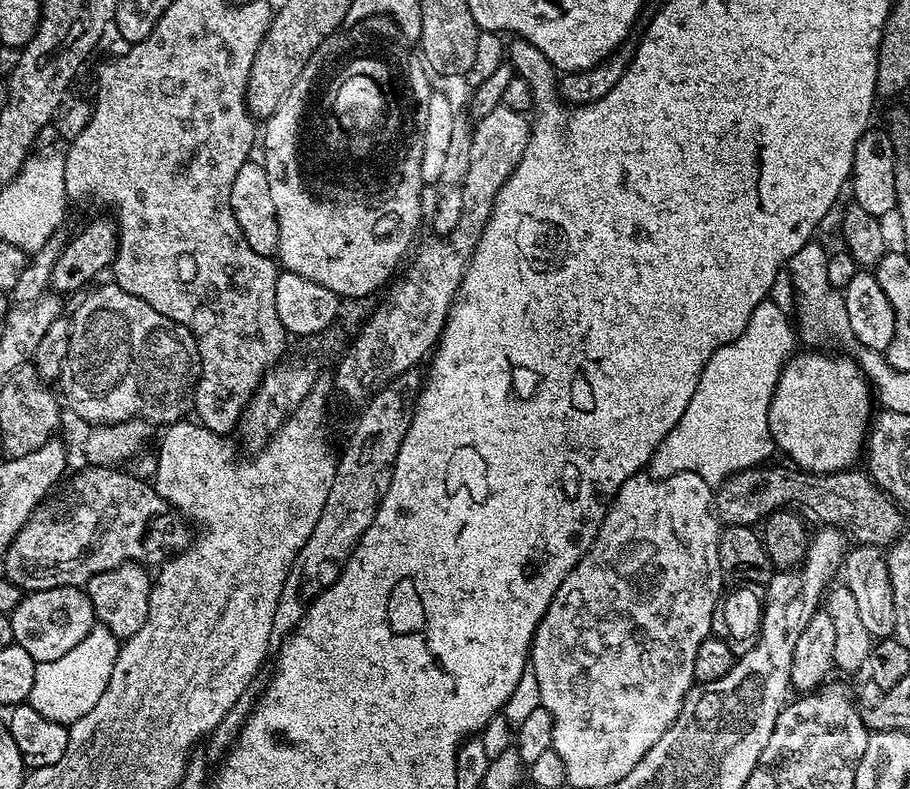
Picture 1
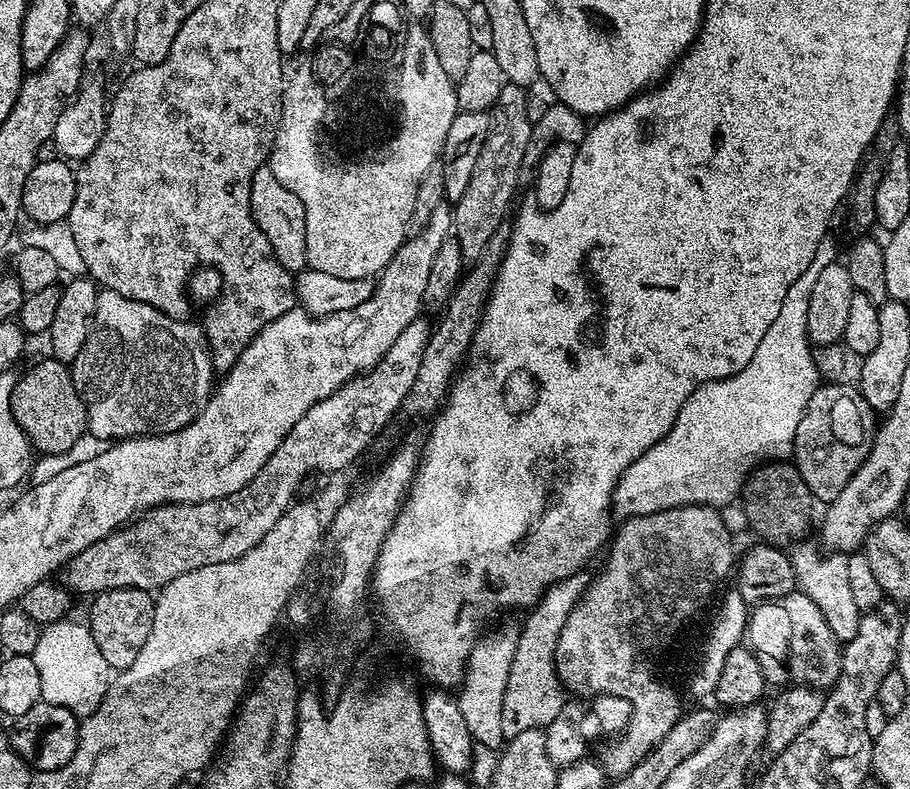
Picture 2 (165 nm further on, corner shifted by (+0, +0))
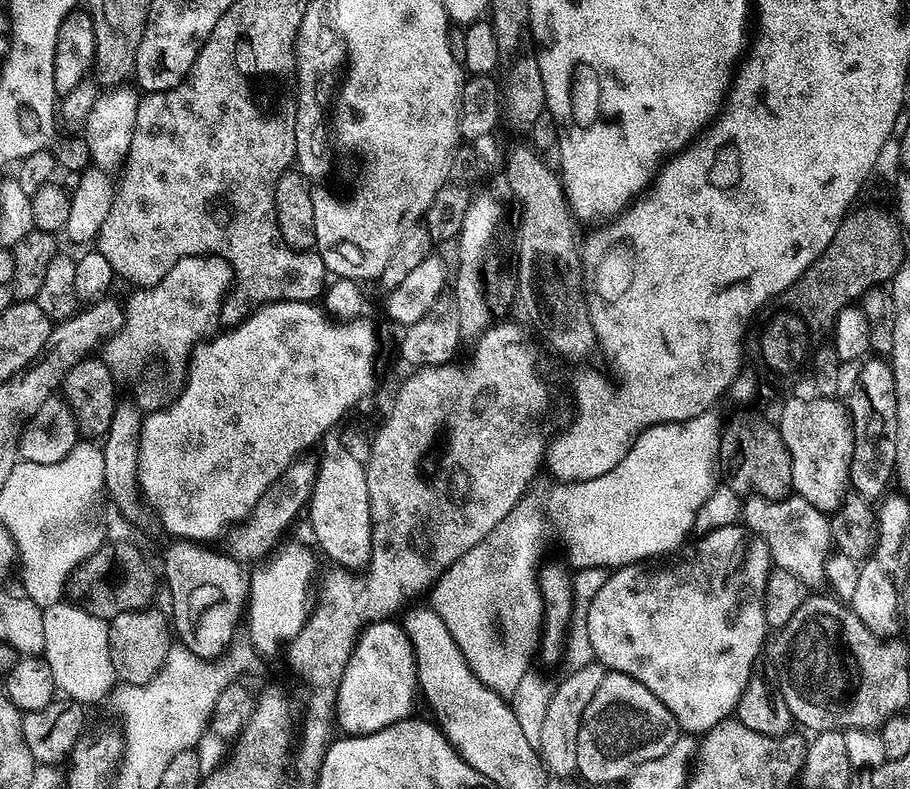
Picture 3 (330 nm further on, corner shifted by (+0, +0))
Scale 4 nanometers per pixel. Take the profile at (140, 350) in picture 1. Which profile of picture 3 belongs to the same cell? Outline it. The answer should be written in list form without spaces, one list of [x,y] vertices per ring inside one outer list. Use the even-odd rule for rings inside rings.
[[[187,256],[162,278],[162,282],[152,288],[133,291],[133,296],[123,301],[124,321],[119,330],[103,342],[102,359],[115,383],[121,389],[128,388],[131,403],[141,413],[165,411],[178,399],[188,381],[188,360],[192,351],[213,331],[212,327],[217,327],[220,308],[233,283],[232,267],[221,256]]]

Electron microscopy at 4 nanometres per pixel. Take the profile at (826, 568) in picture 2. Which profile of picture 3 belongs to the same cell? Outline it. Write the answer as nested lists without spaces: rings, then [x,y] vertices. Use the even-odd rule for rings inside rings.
[[[795,494],[786,500],[767,500],[750,496],[743,501],[743,523],[762,542],[766,542],[770,560],[775,567],[790,570],[790,574],[802,581],[809,589],[816,590],[825,583],[824,568],[833,551],[832,525],[829,517],[819,512],[810,502]]]

